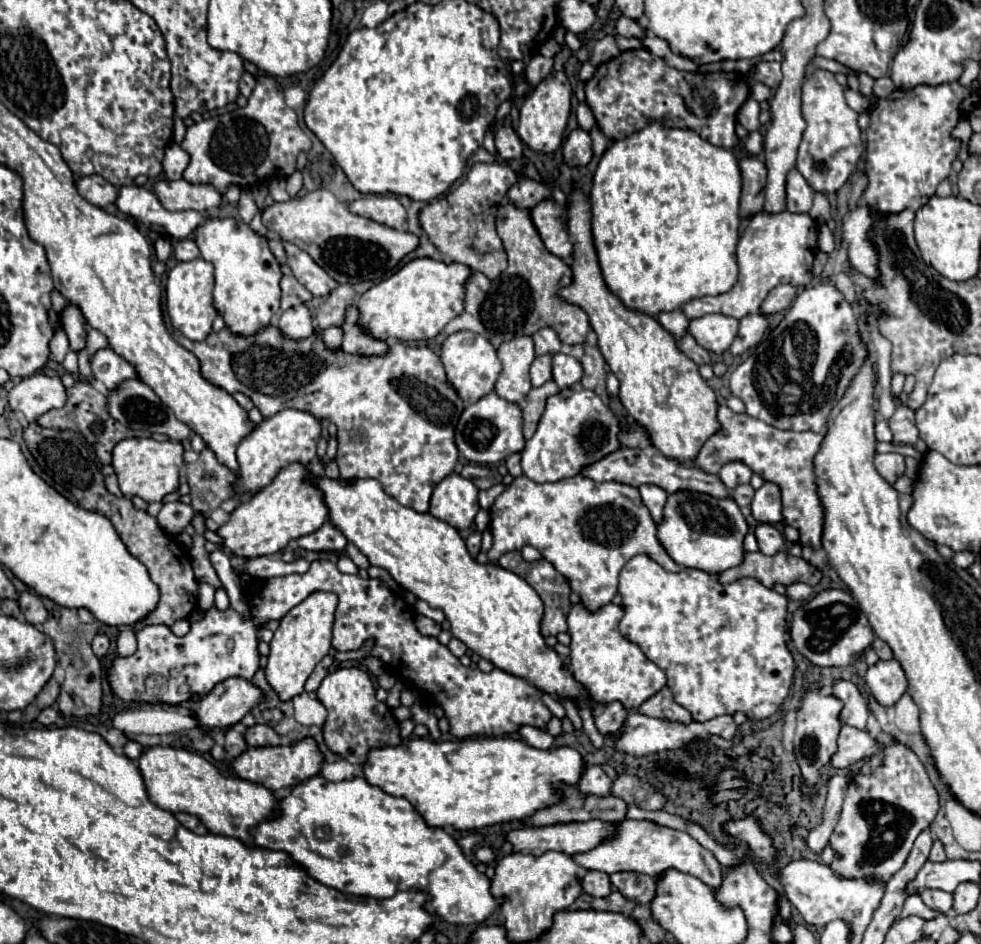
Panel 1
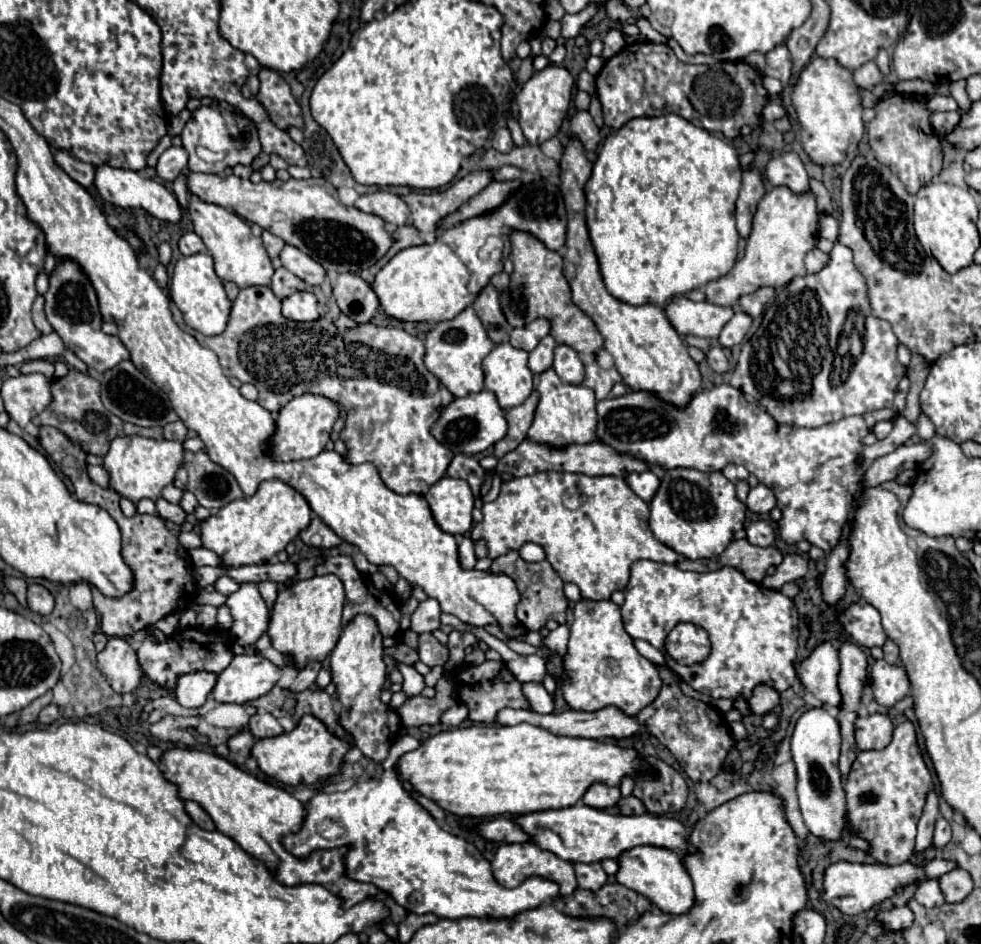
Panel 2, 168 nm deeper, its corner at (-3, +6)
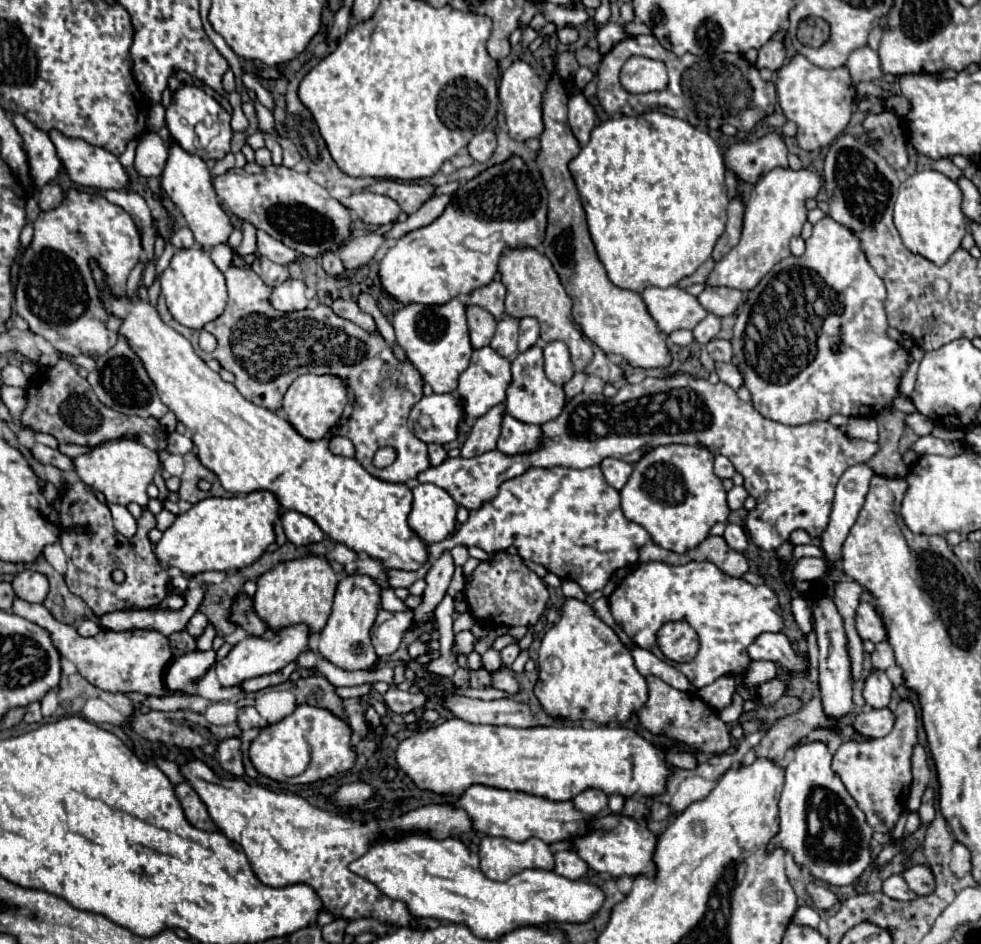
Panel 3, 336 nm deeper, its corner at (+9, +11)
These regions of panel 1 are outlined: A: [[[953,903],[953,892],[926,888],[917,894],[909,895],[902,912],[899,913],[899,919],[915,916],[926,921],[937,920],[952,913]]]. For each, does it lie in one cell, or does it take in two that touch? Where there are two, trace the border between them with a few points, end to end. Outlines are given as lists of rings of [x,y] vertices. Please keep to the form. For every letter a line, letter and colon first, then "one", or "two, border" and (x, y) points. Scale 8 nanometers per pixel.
A: two, border (917, 893), (927, 906), (940, 910), (946, 915)

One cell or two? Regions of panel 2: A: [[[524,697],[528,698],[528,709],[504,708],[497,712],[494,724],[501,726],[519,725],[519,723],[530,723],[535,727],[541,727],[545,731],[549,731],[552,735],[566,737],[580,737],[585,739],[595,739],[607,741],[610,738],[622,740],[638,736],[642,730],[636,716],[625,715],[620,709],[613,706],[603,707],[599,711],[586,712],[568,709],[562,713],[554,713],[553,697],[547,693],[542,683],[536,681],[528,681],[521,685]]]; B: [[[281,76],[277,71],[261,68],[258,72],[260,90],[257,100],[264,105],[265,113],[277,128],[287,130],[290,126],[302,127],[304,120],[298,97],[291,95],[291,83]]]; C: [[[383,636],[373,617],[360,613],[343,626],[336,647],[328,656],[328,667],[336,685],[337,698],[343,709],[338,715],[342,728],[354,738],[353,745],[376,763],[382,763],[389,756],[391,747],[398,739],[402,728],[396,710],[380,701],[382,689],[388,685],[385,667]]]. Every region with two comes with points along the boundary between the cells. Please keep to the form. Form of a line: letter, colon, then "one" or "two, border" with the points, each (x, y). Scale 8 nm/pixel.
A: two, border (529, 708), (537, 712), (553, 713)
B: one
C: one

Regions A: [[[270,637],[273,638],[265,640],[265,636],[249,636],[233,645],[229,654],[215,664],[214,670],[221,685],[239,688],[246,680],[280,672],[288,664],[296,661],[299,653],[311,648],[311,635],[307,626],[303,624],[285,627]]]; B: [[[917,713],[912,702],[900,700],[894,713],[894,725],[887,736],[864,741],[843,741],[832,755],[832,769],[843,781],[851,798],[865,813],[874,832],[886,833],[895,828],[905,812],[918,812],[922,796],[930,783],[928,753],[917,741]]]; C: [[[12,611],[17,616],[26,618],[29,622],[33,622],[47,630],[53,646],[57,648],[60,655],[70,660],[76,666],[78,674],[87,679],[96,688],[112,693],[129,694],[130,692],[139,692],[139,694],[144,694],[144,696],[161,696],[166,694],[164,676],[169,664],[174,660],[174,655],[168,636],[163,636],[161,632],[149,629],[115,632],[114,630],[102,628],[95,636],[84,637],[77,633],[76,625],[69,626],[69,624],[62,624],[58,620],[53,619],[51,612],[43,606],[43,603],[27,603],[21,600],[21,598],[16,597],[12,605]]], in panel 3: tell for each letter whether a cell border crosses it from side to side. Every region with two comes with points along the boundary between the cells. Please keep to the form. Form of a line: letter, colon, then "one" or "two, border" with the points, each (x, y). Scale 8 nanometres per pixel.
A: one
B: two, border (918, 743), (912, 749), (910, 759), (911, 783), (905, 803), (906, 811)
C: one

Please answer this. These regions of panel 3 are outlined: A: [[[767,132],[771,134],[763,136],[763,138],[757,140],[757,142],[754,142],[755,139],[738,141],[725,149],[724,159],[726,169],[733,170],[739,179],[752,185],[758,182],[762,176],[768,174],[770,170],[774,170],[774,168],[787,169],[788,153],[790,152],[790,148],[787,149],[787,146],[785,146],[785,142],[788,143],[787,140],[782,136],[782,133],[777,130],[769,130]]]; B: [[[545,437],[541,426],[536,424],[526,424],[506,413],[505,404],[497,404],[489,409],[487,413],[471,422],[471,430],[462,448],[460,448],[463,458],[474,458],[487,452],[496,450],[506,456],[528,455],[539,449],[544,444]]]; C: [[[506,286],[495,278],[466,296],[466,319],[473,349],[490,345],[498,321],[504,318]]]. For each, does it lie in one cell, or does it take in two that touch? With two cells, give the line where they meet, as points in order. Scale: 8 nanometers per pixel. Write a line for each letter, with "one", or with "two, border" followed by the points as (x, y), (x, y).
A: one
B: two, border (506, 413), (502, 417), (500, 436), (497, 440), (496, 448)
C: two, border (466, 305), (469, 303), (480, 305), (499, 319)

